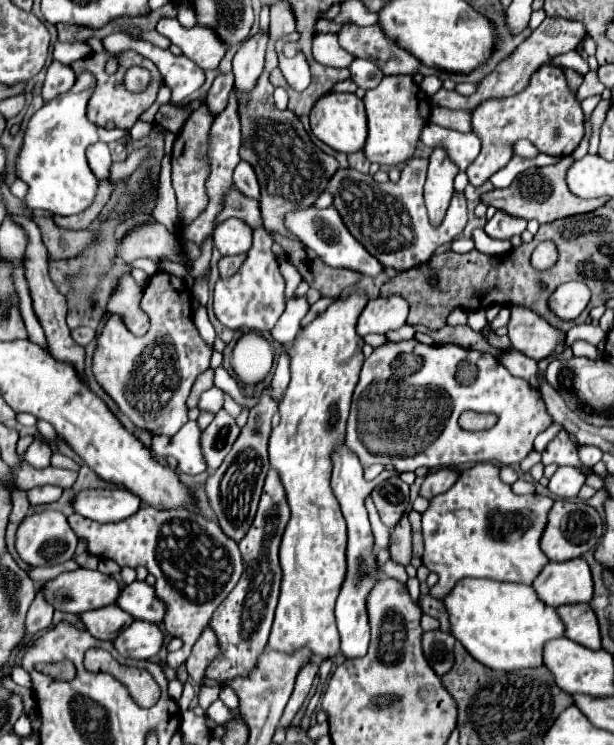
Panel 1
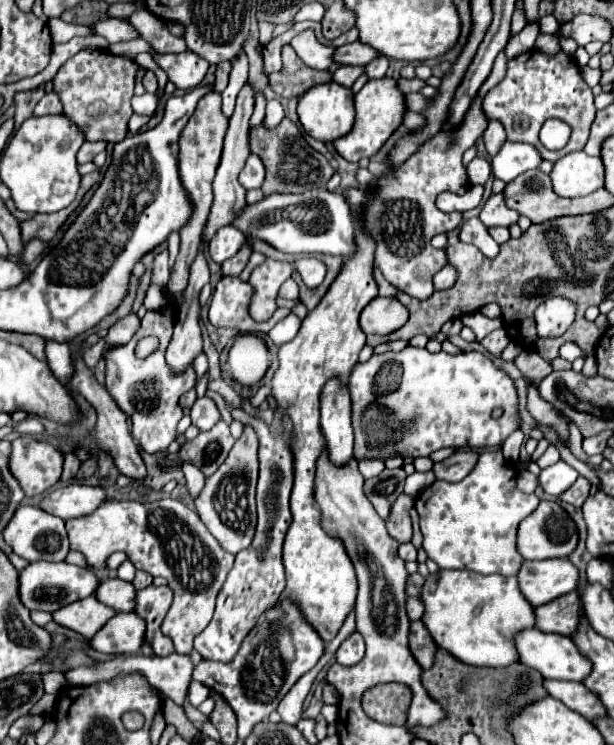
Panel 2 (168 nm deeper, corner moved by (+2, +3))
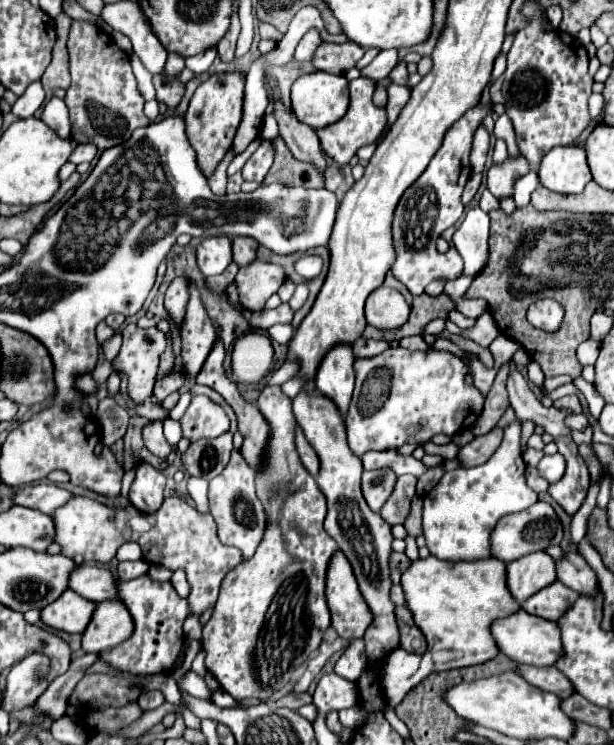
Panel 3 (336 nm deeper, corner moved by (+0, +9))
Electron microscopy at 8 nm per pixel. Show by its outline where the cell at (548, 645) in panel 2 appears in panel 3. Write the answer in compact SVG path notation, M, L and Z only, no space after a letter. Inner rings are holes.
M518 610L516 614L510 614L508 618L498 618L492 624L492 638L496 638L498 650L518 664L552 666L558 660L558 656L562 654L558 624L550 622L550 620L542 620L538 616L532 616L524 610Z

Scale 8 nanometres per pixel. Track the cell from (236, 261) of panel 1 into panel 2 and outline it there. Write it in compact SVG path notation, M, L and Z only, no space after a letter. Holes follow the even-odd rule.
M244 244L236 256L228 258L226 262L222 262L222 274L224 276L240 276L240 272L244 270L244 266L248 264L248 258L250 258L252 250Z

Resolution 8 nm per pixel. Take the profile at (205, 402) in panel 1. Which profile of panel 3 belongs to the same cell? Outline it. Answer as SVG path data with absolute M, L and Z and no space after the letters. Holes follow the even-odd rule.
M194 396L188 410L180 418L182 436L190 442L196 442L200 438L218 438L220 434L228 432L230 418L208 396Z

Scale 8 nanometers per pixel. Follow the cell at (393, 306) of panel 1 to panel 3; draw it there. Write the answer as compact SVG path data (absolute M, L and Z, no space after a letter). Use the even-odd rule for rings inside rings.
M380 286L366 300L366 320L378 330L400 328L410 316L410 306L404 296L394 290Z

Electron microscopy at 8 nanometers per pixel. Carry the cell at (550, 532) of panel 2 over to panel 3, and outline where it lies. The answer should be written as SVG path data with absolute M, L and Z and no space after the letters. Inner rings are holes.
M536 502L528 510L500 518L500 522L496 524L496 530L492 530L492 538L490 538L492 554L490 556L502 562L512 562L520 556L544 550L552 544L560 544L560 540L562 540L562 524L558 516L554 514L554 508L546 502Z

